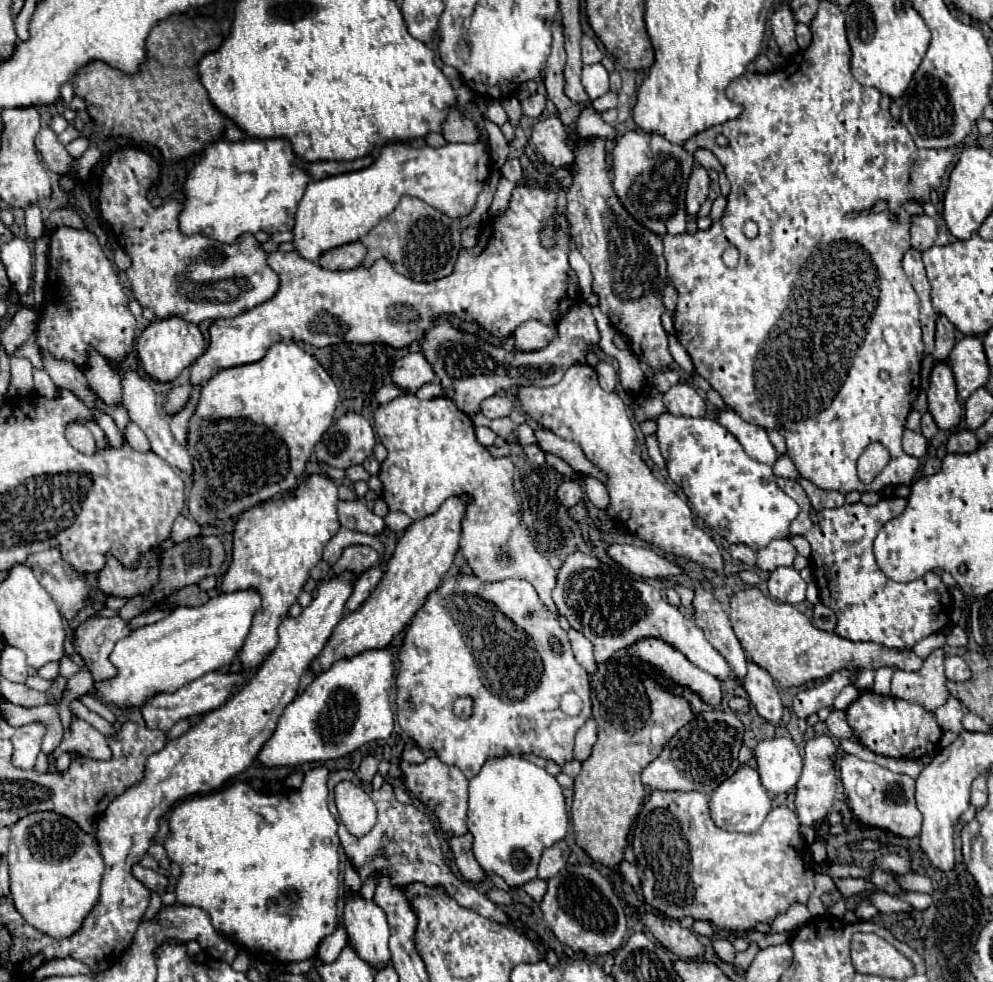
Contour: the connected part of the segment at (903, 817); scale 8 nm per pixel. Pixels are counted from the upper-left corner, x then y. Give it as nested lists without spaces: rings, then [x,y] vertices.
[[[844,755],[840,761],[840,779],[846,793],[846,805],[852,819],[864,827],[878,827],[896,837],[912,839],[920,833],[922,815],[914,803],[914,779],[902,773],[892,773],[876,763],[866,763],[856,755]]]

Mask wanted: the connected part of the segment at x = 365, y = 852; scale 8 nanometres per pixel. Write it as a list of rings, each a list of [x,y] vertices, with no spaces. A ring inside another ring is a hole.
[[[334,771],[330,773],[328,777],[328,807],[332,811],[332,815],[338,819],[338,811],[336,811],[336,805],[334,805],[334,785],[340,783],[340,781],[354,781],[358,785],[364,787],[364,791],[372,797],[372,801],[376,803],[376,809],[378,809],[378,821],[374,825],[374,829],[362,837],[352,837],[348,833],[348,829],[344,827],[344,823],[340,821],[338,823],[338,837],[340,837],[340,843],[346,851],[346,857],[348,861],[354,865],[354,869],[358,871],[360,879],[366,881],[368,877],[390,877],[392,885],[394,887],[404,887],[408,883],[414,883],[414,881],[420,881],[428,887],[444,887],[446,893],[456,899],[462,907],[466,909],[472,909],[476,913],[480,913],[482,917],[488,917],[488,919],[494,919],[502,925],[508,925],[508,927],[514,927],[508,919],[508,915],[496,907],[492,901],[488,901],[488,897],[484,893],[480,893],[474,885],[468,885],[466,881],[460,881],[452,871],[450,867],[446,865],[444,861],[444,855],[442,855],[442,849],[440,849],[440,839],[436,835],[436,829],[434,829],[434,823],[430,821],[430,815],[420,811],[418,807],[414,805],[404,805],[400,803],[394,793],[392,793],[392,785],[390,783],[384,783],[382,789],[374,791],[372,789],[372,783],[362,783],[354,771]]]

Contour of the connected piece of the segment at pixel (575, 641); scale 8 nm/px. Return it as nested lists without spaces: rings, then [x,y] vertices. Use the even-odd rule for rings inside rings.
[[[574,629],[568,631],[568,637],[570,637],[572,649],[574,649],[576,661],[578,661],[588,673],[592,673],[592,671],[596,669],[596,661],[594,661],[594,655],[592,655],[592,643],[590,643],[584,635],[580,635],[578,631],[574,631]]]

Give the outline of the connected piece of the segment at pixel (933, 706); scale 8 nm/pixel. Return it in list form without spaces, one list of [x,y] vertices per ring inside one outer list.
[[[934,649],[916,673],[896,671],[892,677],[892,697],[918,703],[928,711],[936,711],[950,697],[944,675],[944,651]]]

